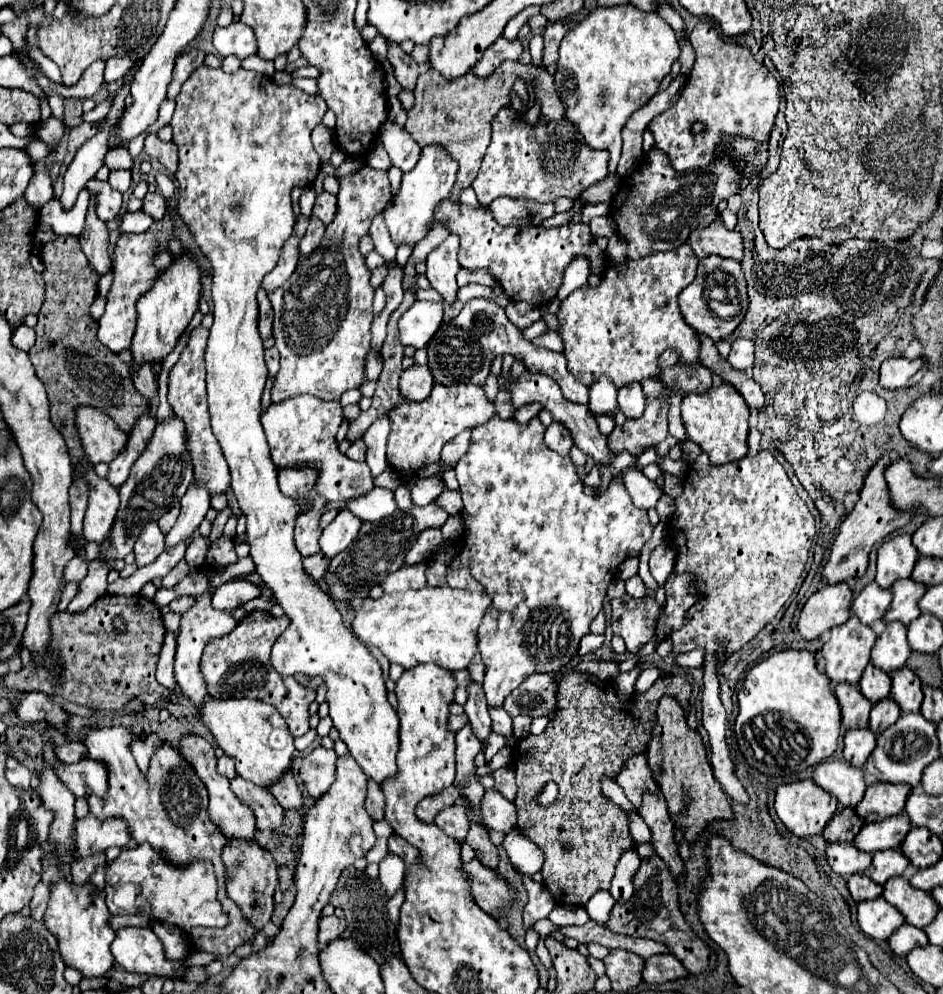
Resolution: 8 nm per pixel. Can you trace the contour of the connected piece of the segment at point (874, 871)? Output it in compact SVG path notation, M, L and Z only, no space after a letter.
M882 850L872 856L872 866L868 868L868 876L876 884L886 884L886 880L902 876L904 870L910 866L906 856L902 856L902 850Z

